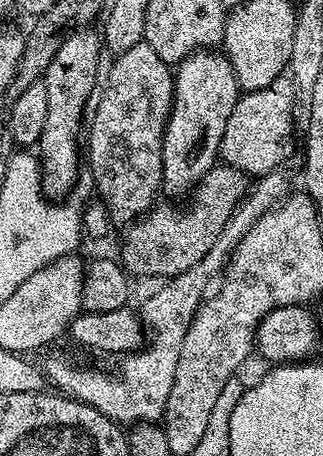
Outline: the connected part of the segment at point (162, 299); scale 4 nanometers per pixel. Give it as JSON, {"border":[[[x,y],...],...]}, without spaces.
{"border":[[[277,170],[259,177],[244,193],[244,201],[236,207],[230,222],[226,222],[226,230],[222,230],[210,254],[206,254],[206,258],[202,258],[198,266],[161,283],[164,285],[138,308],[138,315],[145,329],[151,333],[150,342],[135,352],[127,353],[121,359],[124,361],[120,364],[120,372],[87,372],[84,368],[76,368],[75,362],[68,356],[48,356],[44,364],[42,363],[42,372],[47,383],[63,395],[90,405],[115,424],[131,426],[159,421],[164,414],[166,398],[170,398],[170,386],[174,386],[174,370],[178,366],[180,344],[186,338],[186,330],[200,308],[205,295],[204,287],[225,271],[229,256],[246,234],[246,230],[250,230],[250,226],[254,226],[258,218],[265,216],[289,195],[288,180],[282,173],[283,171]]]}

